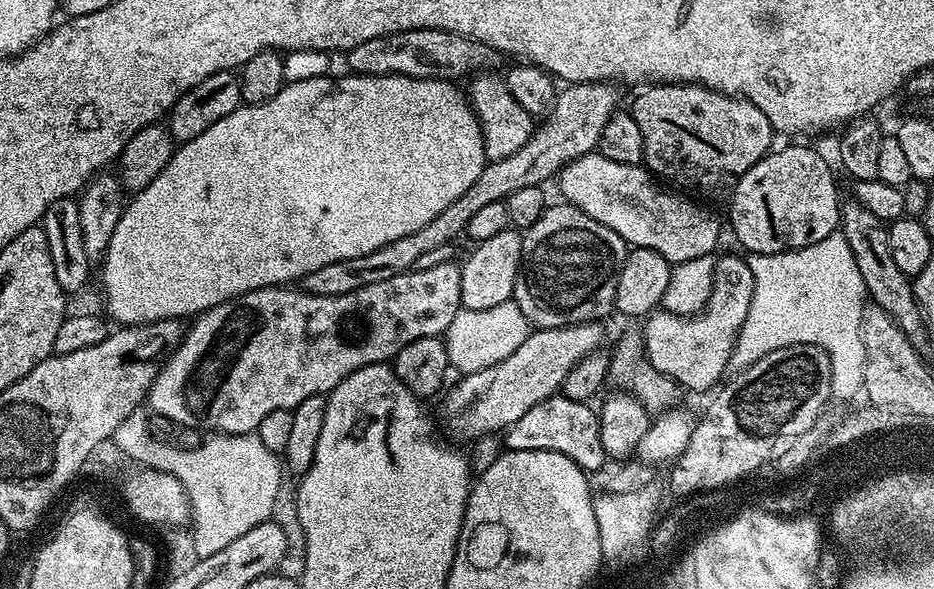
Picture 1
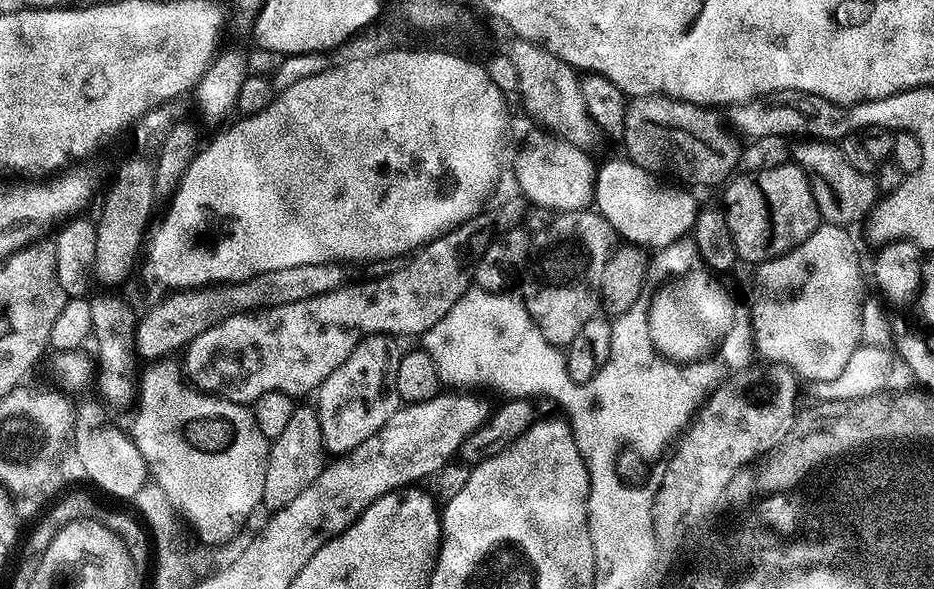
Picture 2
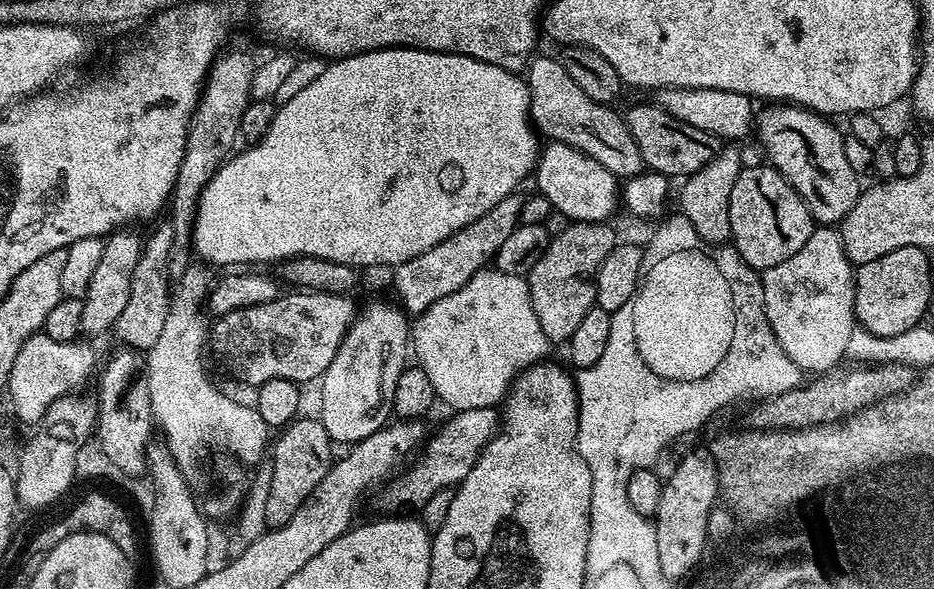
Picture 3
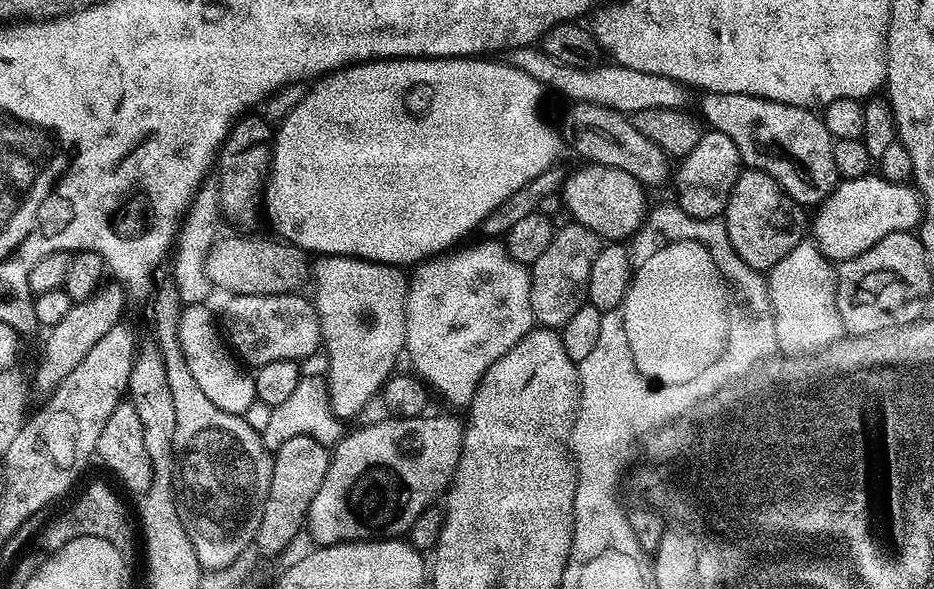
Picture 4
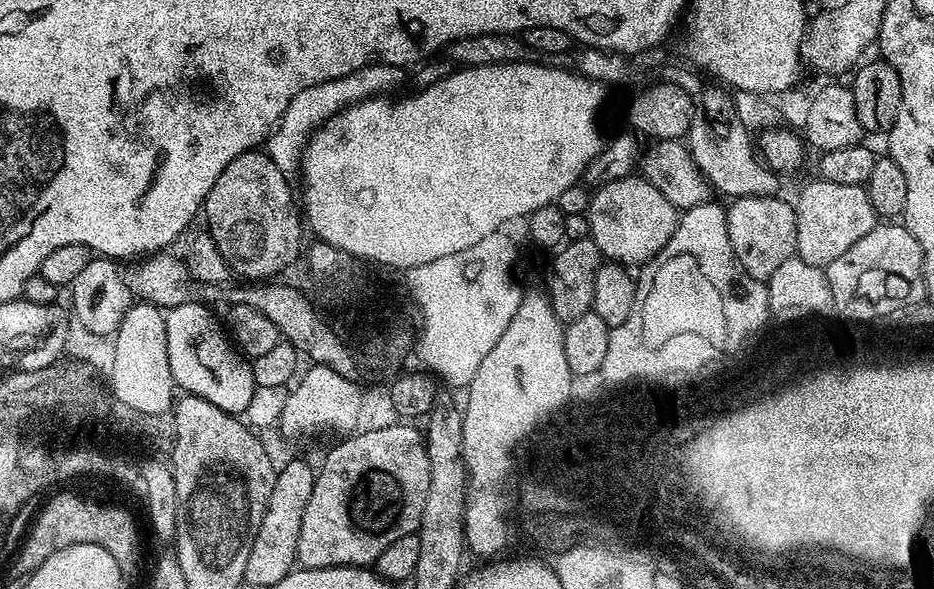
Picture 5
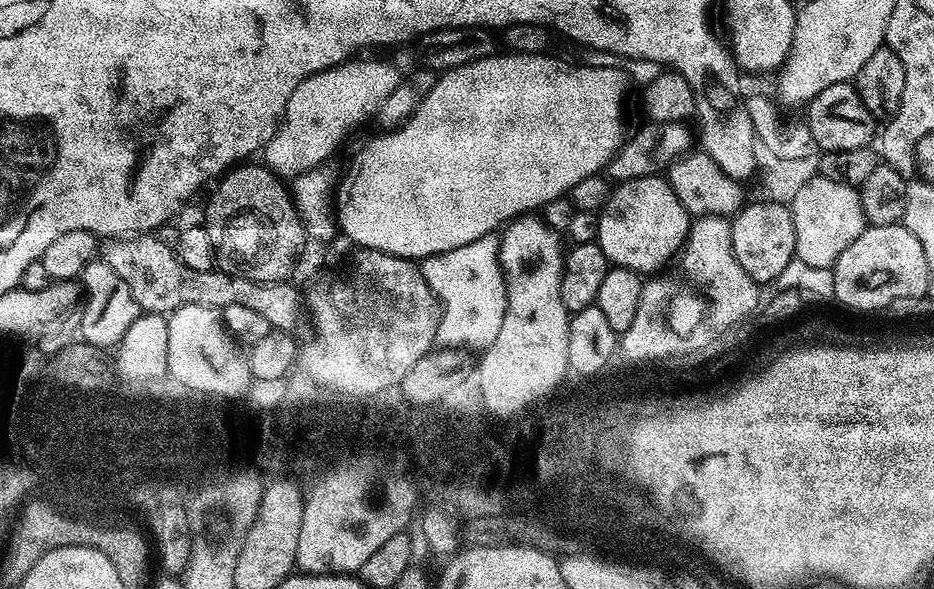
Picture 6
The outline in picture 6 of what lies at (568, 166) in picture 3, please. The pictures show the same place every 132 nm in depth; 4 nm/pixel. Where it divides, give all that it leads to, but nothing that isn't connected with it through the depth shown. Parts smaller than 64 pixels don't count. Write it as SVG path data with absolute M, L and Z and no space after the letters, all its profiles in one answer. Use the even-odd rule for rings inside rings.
M663 175L638 177L617 183L611 189L608 201L598 213L596 226L596 240L601 250L606 254L609 265L617 268L629 268L631 272L641 274L656 274L663 264L668 264L677 259L678 253L683 249L690 231L690 217L688 212L678 202L678 194L668 185Z

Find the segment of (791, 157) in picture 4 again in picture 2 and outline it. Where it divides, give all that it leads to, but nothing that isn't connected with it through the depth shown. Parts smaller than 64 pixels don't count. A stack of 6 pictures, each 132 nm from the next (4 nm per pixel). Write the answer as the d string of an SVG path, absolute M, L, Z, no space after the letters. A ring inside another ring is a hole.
M814 140L801 143L799 146L801 148L798 163L805 172L814 177L812 191L816 193L821 217L829 224L841 226L853 226L852 224L858 223L860 219L863 221L882 196L880 189L876 187L875 175L854 170L854 166L850 166L850 162L844 157L843 147L835 143Z

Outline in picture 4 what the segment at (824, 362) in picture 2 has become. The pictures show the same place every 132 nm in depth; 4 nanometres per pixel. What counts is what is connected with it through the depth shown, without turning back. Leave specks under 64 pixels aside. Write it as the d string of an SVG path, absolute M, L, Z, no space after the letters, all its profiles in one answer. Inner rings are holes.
M802 242L769 268L766 273L770 302L774 304L777 323L779 324L779 337L782 348L792 352L800 352L801 349L817 349L823 345L829 345L832 340L845 335L844 323L838 314L838 302L836 301L836 268L833 261L827 260L820 247L814 242Z

